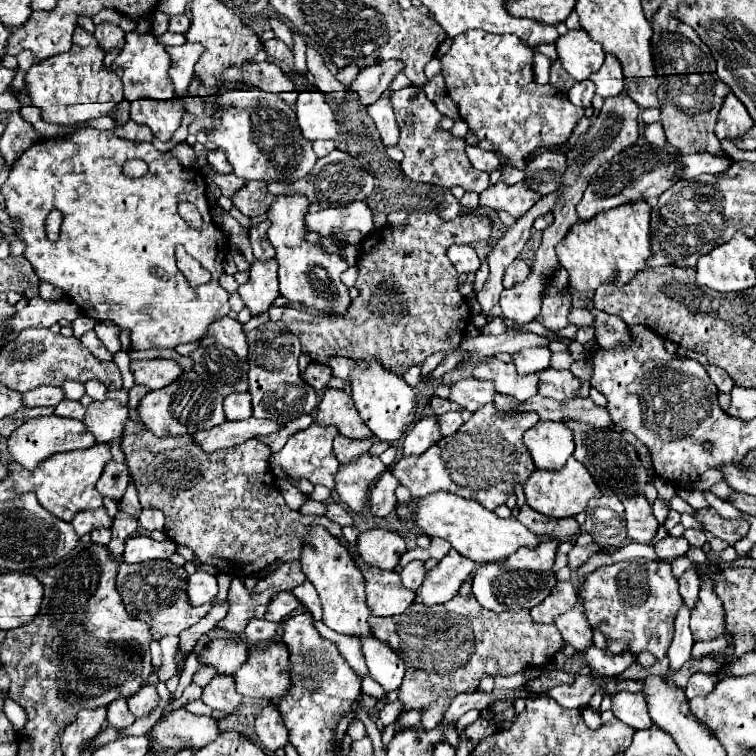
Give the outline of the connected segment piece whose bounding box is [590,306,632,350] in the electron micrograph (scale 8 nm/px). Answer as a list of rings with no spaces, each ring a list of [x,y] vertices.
[[[590,306],[590,312],[596,316],[594,330],[596,330],[596,340],[602,348],[612,350],[612,346],[632,346],[630,328],[628,328],[628,324],[622,322],[622,318],[604,314],[604,312],[596,310],[594,306]]]

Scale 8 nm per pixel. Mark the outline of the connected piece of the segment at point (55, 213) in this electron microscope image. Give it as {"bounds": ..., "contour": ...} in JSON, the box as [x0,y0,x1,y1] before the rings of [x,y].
{"bounds":[46,210,63,241],"contour":[[[52,210],[46,219],[46,226],[51,226],[51,241],[56,241],[62,224],[63,216],[58,210]]]}

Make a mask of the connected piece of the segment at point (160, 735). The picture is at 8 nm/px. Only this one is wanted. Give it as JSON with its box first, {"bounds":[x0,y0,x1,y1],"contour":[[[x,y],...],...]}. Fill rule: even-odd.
{"bounds":[150,708,220,750],"contour":[[[180,708],[170,712],[150,730],[150,740],[156,744],[178,750],[200,750],[220,736],[218,722],[212,716],[196,716]]]}

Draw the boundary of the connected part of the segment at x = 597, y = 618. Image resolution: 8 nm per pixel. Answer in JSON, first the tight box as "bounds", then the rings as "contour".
{"bounds":[578,558,682,660],"contour":[[[636,558],[602,566],[584,578],[578,596],[588,624],[594,630],[600,630],[608,640],[624,640],[632,654],[646,650],[658,660],[666,656],[672,640],[674,618],[682,604],[678,580],[668,562]]]}

